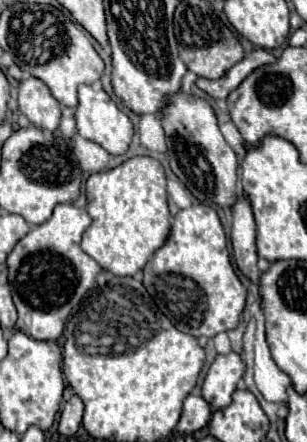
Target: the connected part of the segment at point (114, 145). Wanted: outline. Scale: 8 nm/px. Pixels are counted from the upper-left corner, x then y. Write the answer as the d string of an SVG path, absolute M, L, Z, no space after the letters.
M80 86L78 98L80 98L80 104L76 108L76 124L78 124L80 136L92 142L98 142L110 154L124 154L134 136L134 126L130 118L114 104L114 100L104 90L94 90L92 86Z

